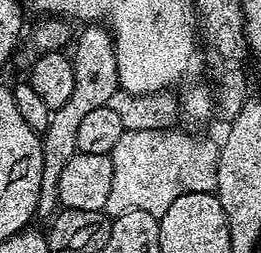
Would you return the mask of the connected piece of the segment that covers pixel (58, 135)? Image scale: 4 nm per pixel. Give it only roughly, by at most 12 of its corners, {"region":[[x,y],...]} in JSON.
{"region":[[86,24],[72,42],[76,88],[41,131],[37,217],[58,213],[76,132],[120,89],[114,35]]}

